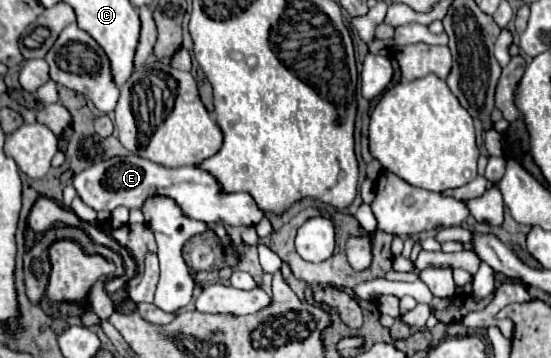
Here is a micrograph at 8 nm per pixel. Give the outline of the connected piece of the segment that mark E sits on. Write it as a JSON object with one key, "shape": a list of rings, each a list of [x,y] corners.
{"shape":[[[135,154],[125,156],[125,158],[109,158],[95,166],[89,166],[87,170],[79,172],[73,178],[73,186],[77,194],[83,198],[83,202],[95,210],[111,212],[117,206],[127,206],[133,210],[133,208],[141,208],[145,198],[149,198],[151,194],[163,194],[163,196],[173,198],[189,218],[195,218],[201,222],[221,220],[223,224],[229,224],[229,226],[255,226],[265,216],[265,212],[259,210],[251,194],[247,192],[221,194],[219,182],[211,174],[199,170],[197,166],[163,168]]]}

